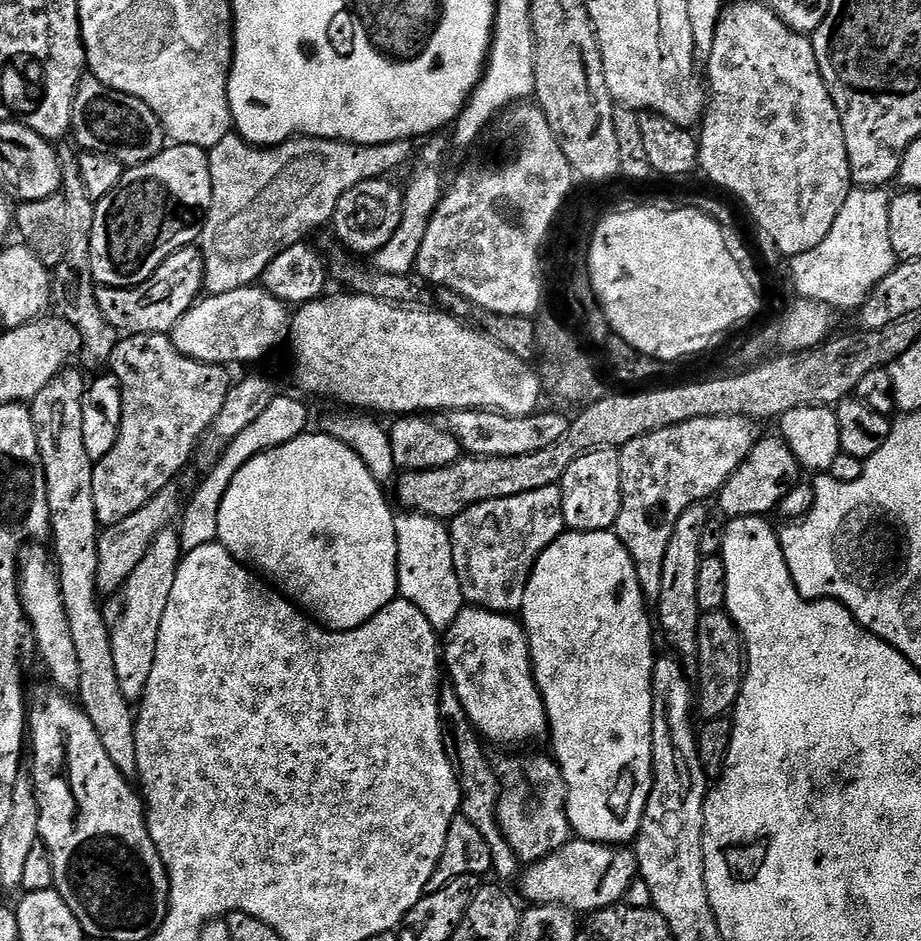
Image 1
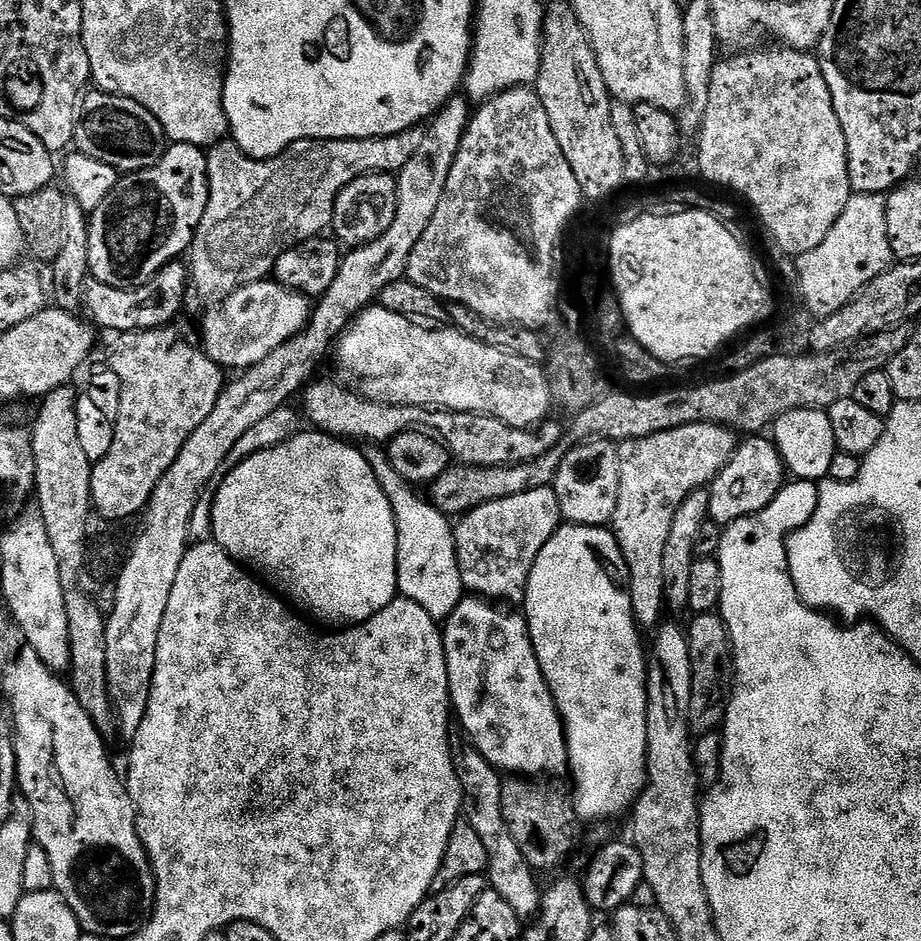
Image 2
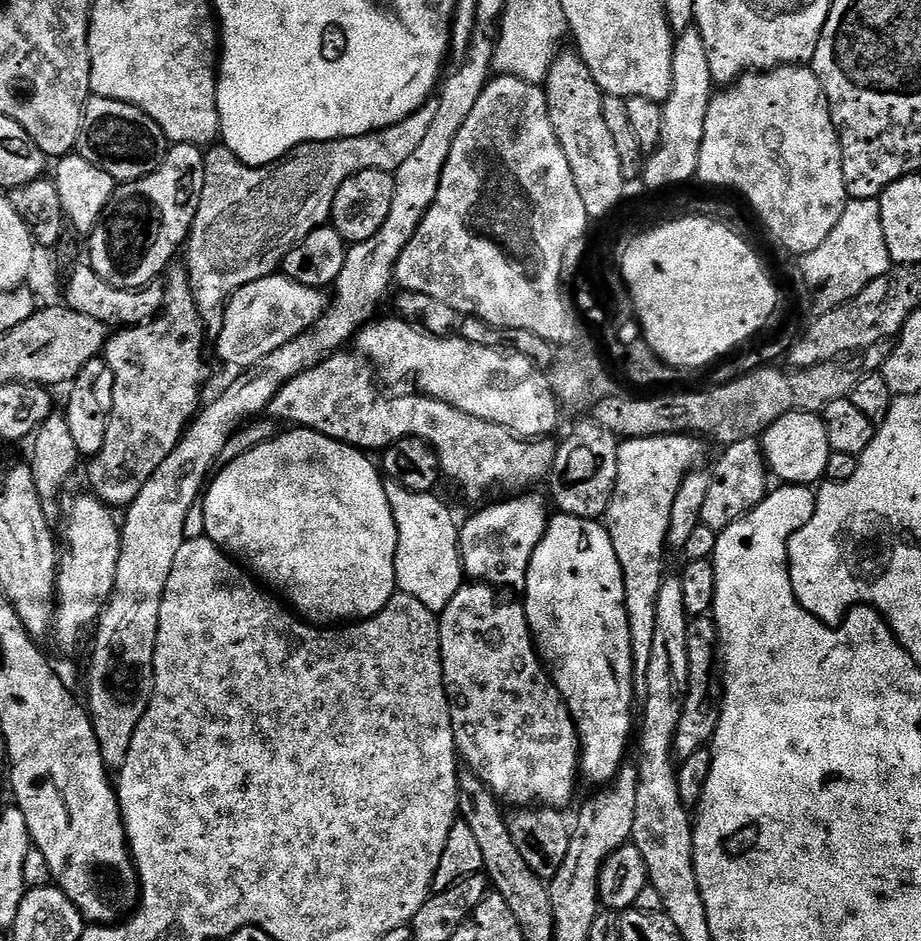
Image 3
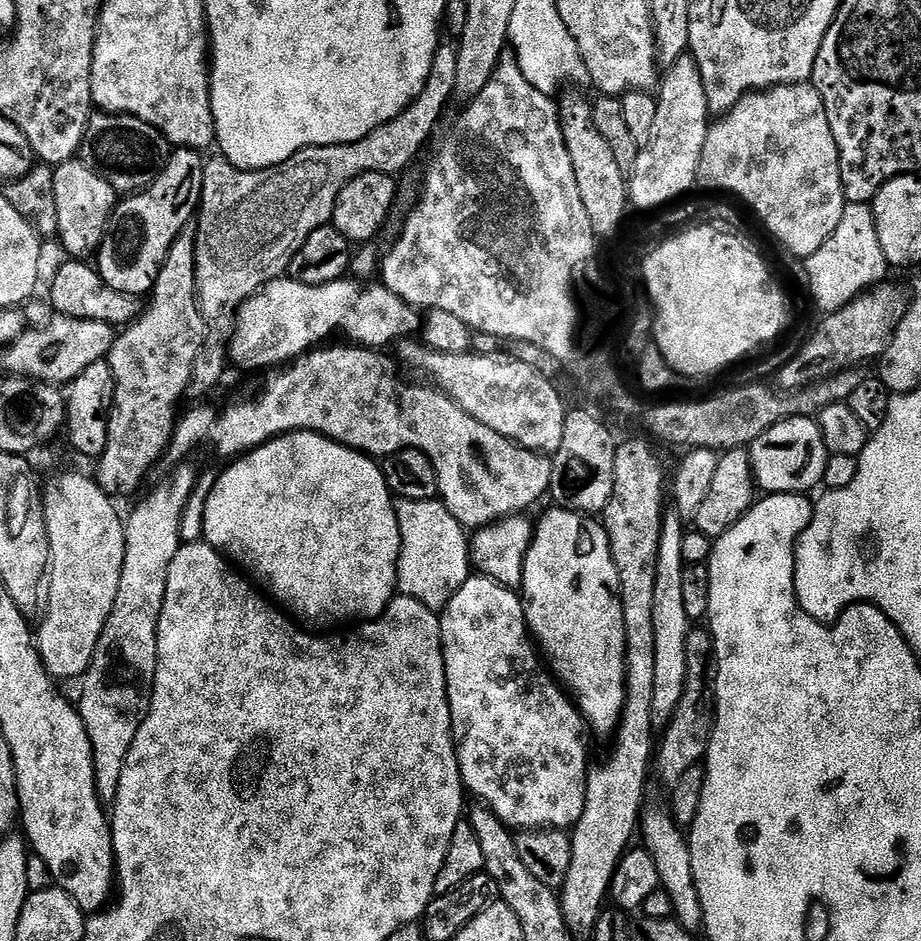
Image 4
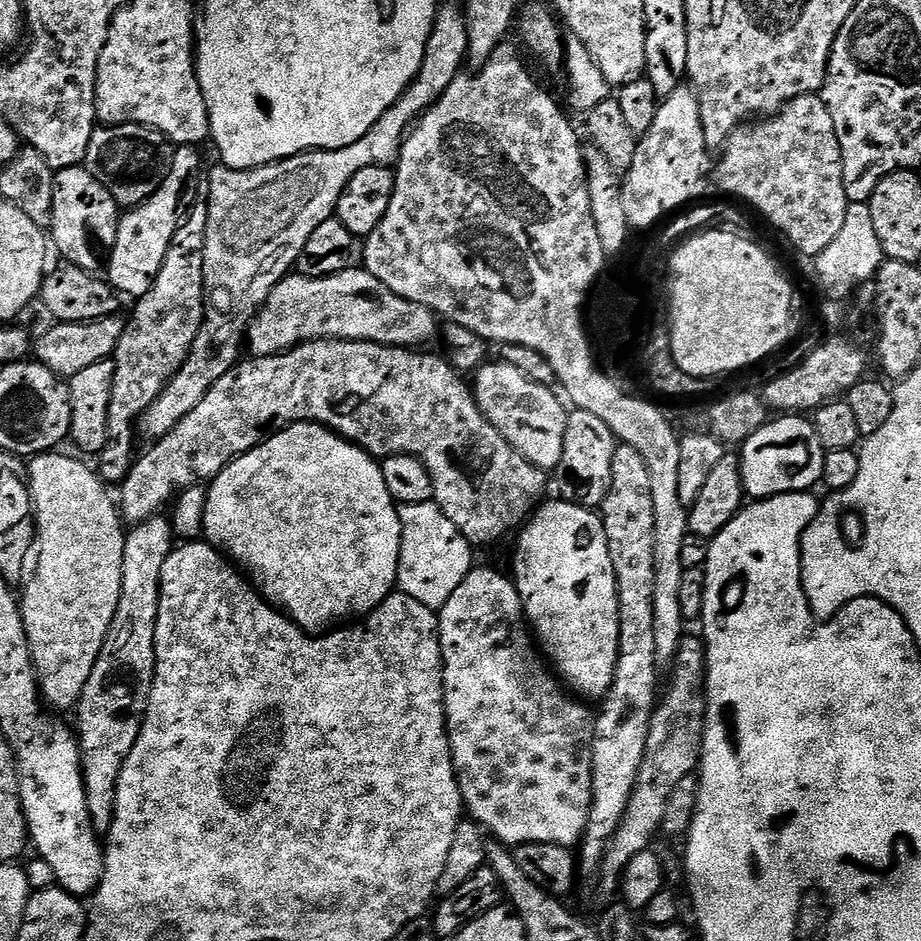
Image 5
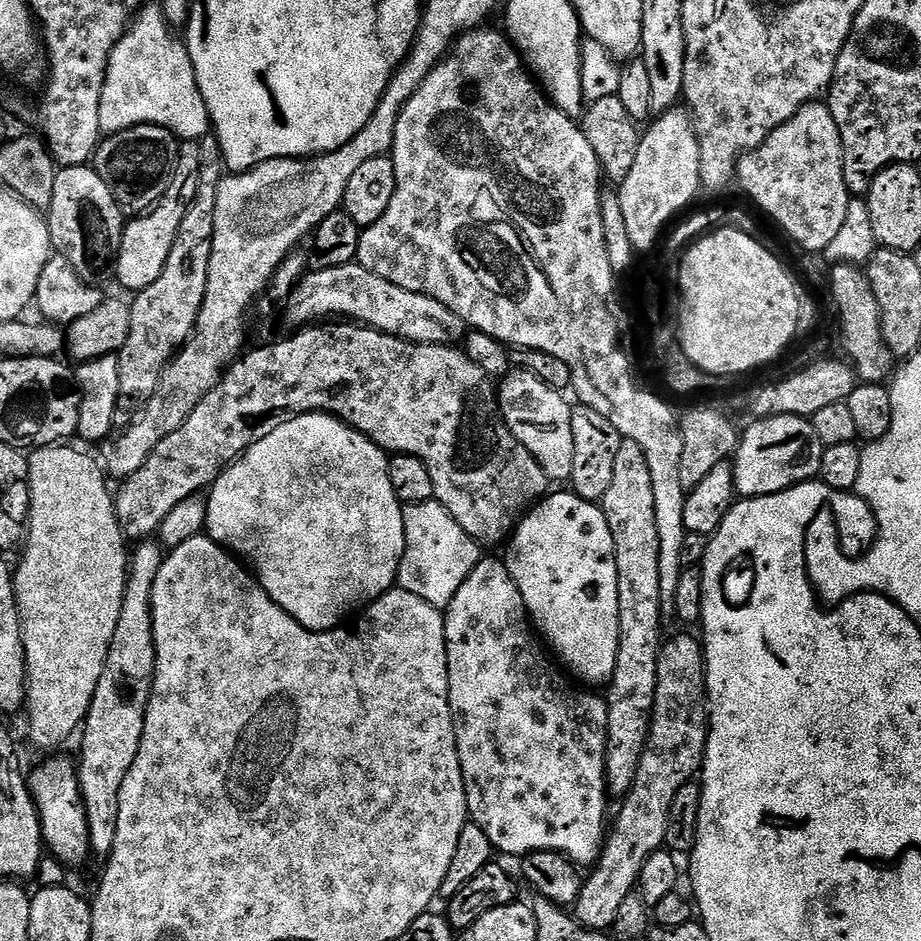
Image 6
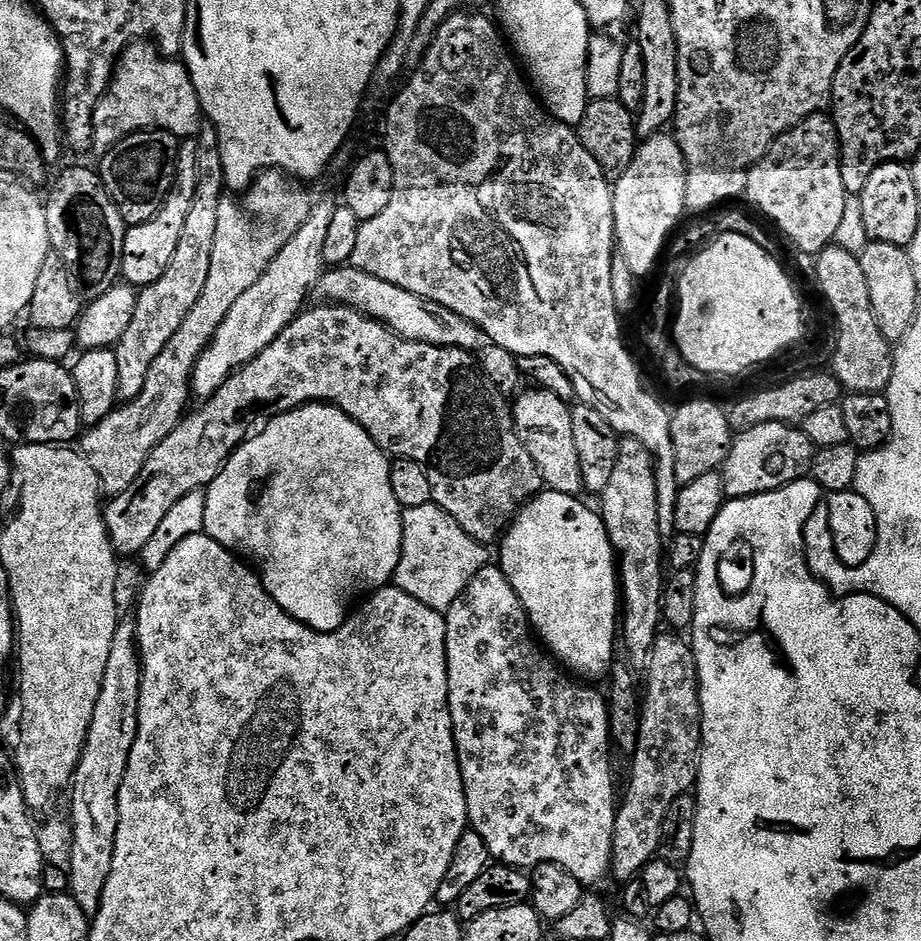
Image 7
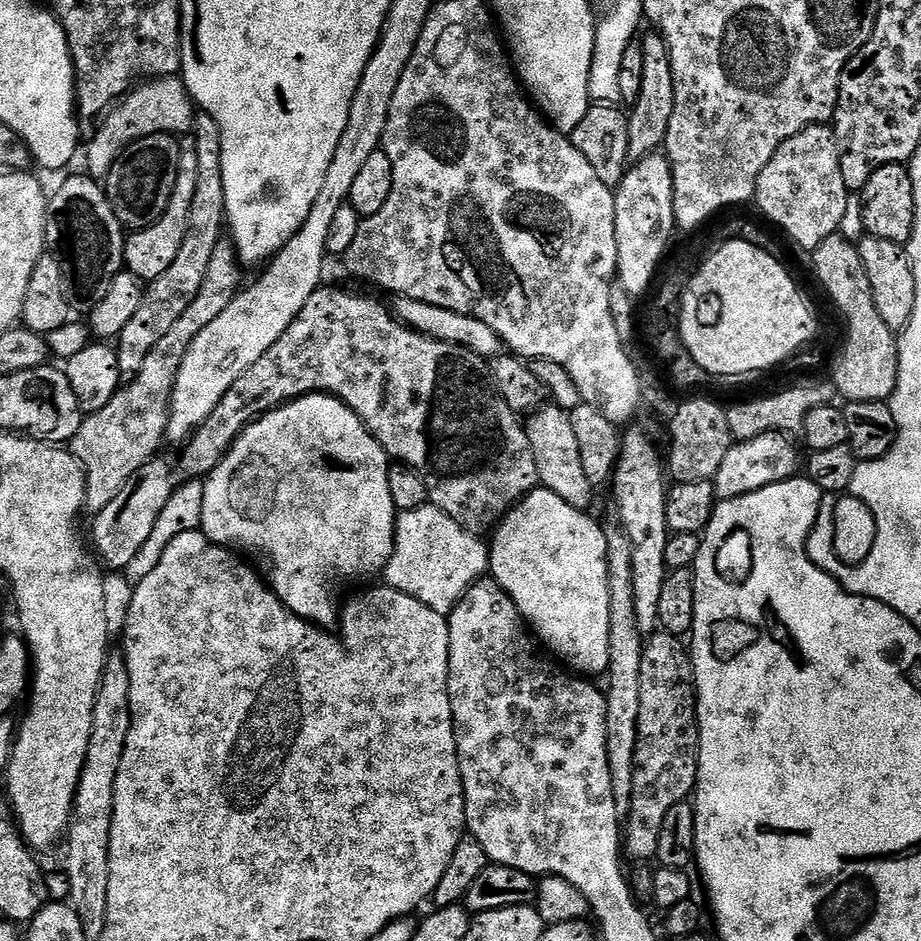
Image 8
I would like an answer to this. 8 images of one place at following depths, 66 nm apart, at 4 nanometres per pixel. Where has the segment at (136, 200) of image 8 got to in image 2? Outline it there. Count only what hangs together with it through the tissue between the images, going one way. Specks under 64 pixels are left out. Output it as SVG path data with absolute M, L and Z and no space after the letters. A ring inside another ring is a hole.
M99 90L85 95L74 144L82 154L98 158L98 162L106 162L106 166L114 166L118 174L146 170L158 163L166 151L164 128L146 106Z

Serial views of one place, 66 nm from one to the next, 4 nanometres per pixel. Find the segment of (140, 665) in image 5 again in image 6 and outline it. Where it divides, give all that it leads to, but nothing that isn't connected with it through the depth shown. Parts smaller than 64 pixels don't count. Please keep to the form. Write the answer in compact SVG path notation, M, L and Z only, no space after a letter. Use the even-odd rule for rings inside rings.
M156 542L135 545L127 566L124 601L118 614L114 636L104 659L102 676L94 690L90 710L82 725L80 740L80 768L76 770L80 786L81 804L87 814L89 847L101 856L113 848L117 826L118 794L125 774L142 742L148 699L152 693L152 679L156 669L156 651L152 633L152 591L154 578L162 566L165 553Z

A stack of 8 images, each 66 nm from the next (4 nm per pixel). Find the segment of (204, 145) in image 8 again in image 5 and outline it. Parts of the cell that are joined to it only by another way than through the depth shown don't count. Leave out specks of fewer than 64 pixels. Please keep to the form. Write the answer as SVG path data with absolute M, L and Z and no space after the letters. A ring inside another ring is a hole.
M197 202L192 205L186 217L187 226L181 226L174 234L156 281L146 295L135 301L136 309L132 317L127 317L114 357L116 373L112 379L108 419L110 442L98 456L98 472L105 481L122 482L128 477L134 463L132 439L138 436L136 427L140 417L164 393L168 381L175 378L177 370L184 365L188 349L204 325L206 293L202 233L207 217L207 203Z

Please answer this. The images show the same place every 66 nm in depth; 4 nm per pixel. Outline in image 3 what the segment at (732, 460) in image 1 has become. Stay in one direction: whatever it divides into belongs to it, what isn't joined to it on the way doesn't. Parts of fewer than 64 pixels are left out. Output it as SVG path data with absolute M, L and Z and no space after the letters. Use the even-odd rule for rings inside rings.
M695 434L619 441L618 478L606 513L606 527L624 575L624 605L630 622L635 687L640 690L646 686L646 672L650 670L658 615L658 590L662 590L662 582L666 578L664 550L669 547L671 510L683 480L705 463L704 444L705 441Z

